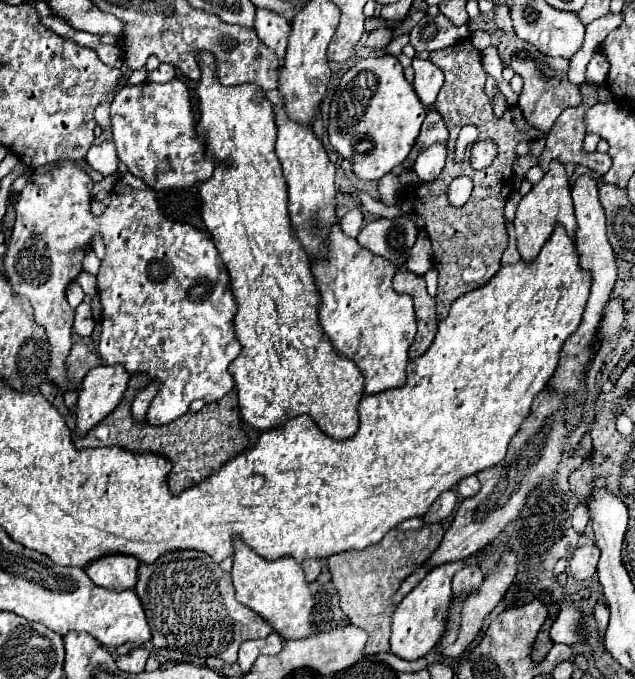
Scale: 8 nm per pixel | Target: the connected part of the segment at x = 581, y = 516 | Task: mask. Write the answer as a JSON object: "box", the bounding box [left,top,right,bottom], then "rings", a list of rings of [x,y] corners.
{"box":[573,504,589,534],"rings":[[[579,504],[573,512],[573,530],[577,534],[583,534],[585,532],[585,526],[589,522],[589,514],[587,514],[587,506],[585,504]]]}

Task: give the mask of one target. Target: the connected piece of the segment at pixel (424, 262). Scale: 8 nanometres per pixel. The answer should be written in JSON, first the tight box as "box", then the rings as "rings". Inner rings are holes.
{"box":[407,230,431,276],"rings":[[[421,230],[417,236],[417,242],[411,248],[411,256],[407,260],[407,268],[419,276],[423,276],[431,268],[431,242],[427,238],[427,232]]]}

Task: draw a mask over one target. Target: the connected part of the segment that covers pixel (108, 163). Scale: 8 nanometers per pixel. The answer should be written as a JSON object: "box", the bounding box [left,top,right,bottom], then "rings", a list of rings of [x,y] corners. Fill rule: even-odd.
{"box":[85,142,117,174],"rings":[[[103,142],[99,146],[91,146],[85,160],[89,162],[89,166],[101,174],[113,174],[117,172],[117,152],[115,152],[115,144],[113,142]]]}

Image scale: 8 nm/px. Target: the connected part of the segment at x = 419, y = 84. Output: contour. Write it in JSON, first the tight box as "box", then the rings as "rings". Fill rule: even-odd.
{"box":[413,58,443,106],"rings":[[[413,58],[413,70],[415,70],[413,88],[421,102],[431,106],[443,86],[443,72],[433,62],[421,58]]]}

